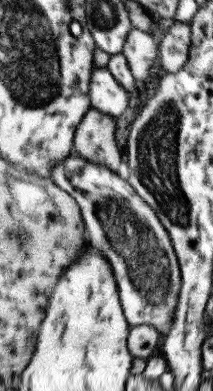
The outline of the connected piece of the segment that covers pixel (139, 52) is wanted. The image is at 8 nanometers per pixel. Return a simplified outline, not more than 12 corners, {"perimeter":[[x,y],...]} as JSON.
{"perimeter":[[128,30],[120,53],[143,82],[159,57],[150,34]]}

